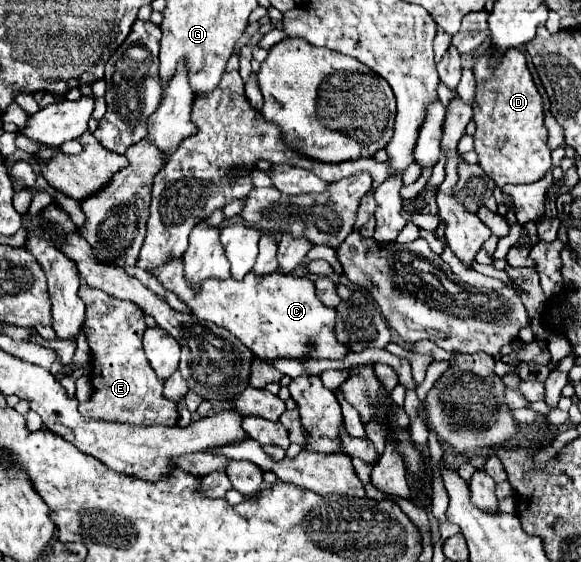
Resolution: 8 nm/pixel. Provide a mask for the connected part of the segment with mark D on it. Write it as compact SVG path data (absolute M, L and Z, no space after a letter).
M511 49L505 53L503 61L491 69L487 63L487 55L479 57L473 67L477 89L475 89L475 151L479 155L479 165L483 171L495 181L497 187L507 183L533 183L539 181L551 169L551 149L547 145L547 127L545 127L545 113L543 113L543 99L537 91L537 85L527 69L525 55L519 49Z

